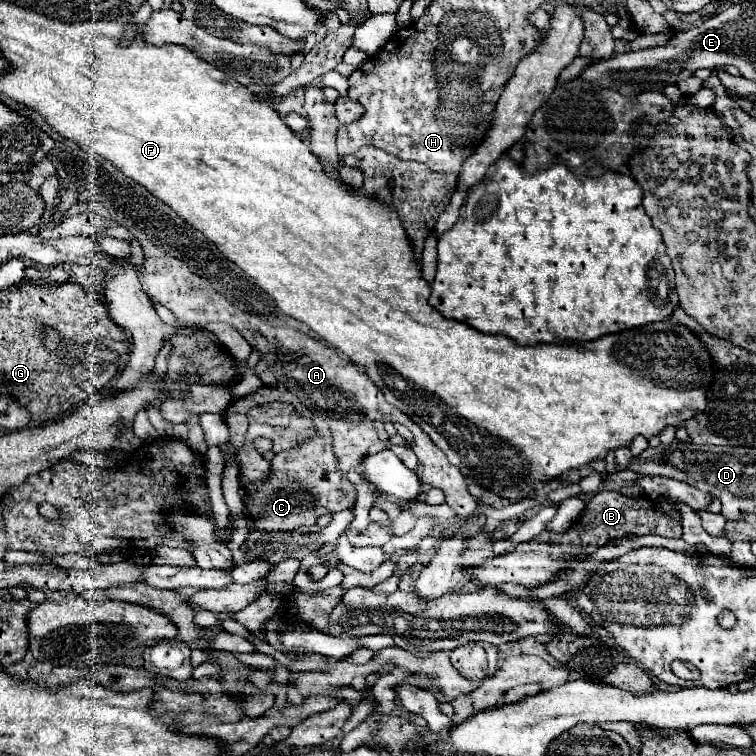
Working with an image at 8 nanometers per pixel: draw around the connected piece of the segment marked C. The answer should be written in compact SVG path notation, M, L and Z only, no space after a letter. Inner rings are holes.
M290 393L290 402L298 415L310 418L314 422L317 428L316 436L310 438L304 446L276 454L272 460L272 468L264 476L264 480L248 484L246 500L248 506L254 506L246 512L248 518L254 522L250 528L268 532L292 532L300 526L316 524L316 520L326 512L333 514L350 509L356 502L356 488L338 466L338 458L332 450L332 436L326 422L314 416L293 393Z

